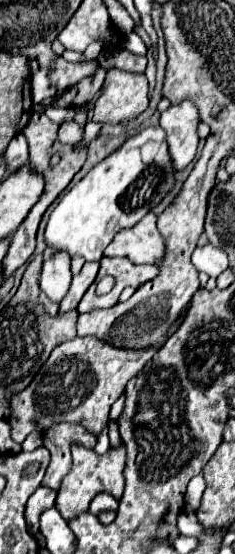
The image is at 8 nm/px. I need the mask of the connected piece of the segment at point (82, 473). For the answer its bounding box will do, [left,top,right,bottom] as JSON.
[55,443,125,521]

